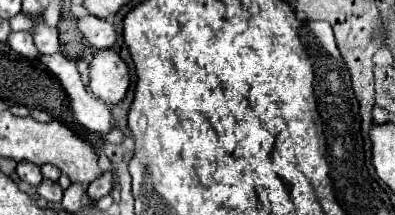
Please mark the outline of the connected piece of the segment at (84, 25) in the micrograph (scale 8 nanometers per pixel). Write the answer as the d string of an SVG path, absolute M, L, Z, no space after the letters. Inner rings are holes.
M96 16L78 18L78 28L84 34L84 38L88 38L90 44L98 50L106 50L116 44L116 28L108 20Z

